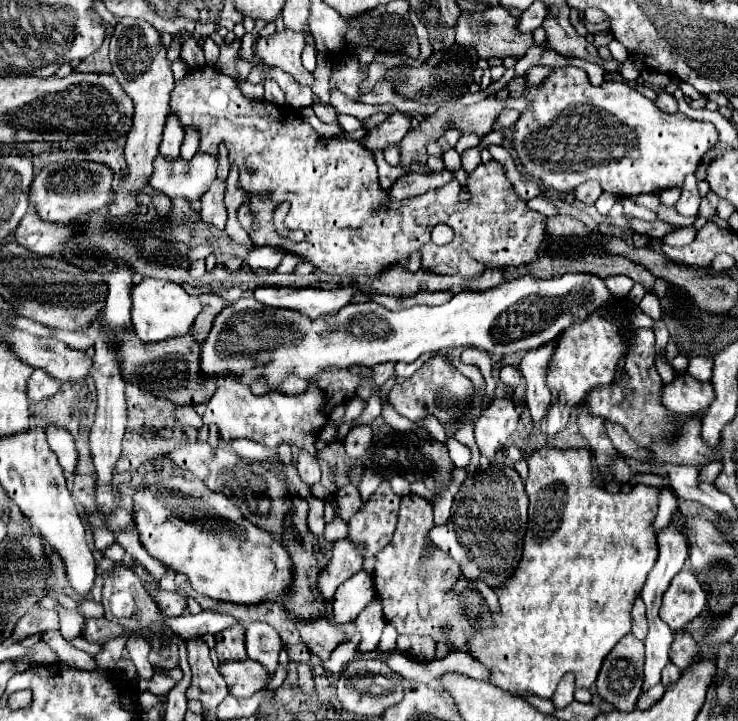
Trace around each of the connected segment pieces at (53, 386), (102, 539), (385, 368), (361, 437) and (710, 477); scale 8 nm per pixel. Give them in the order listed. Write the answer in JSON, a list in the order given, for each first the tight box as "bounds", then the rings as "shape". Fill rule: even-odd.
[{"bounds":[27,370,59,402],"shape":[[[35,370],[27,382],[27,394],[33,402],[51,396],[59,390],[59,384],[45,372],[45,370]]]},{"bounds":[91,528,117,551],"shape":[[[91,528],[91,534],[93,534],[93,544],[99,551],[103,551],[107,547],[117,544],[115,534],[109,532],[107,528]]]},{"bounds":[373,364,393,384],"shape":[[[379,364],[373,368],[373,378],[375,378],[375,384],[385,384],[387,378],[393,376],[393,364]]]},{"bounds":[343,426,371,458],"shape":[[[355,426],[343,440],[349,458],[361,458],[371,444],[371,426]]]},{"bounds":[701,462,721,482],"shape":[[[717,462],[707,464],[707,466],[701,468],[701,480],[703,482],[715,482],[715,478],[717,478],[719,472],[721,472],[721,464],[717,464]]]}]

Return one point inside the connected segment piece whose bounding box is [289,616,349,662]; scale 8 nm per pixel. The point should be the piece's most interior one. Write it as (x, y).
(321, 637)

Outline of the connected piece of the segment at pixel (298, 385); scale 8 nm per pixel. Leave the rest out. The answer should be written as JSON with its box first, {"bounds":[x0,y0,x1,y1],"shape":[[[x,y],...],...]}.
{"bounds":[281,376,307,394],"shape":[[[291,376],[289,380],[285,380],[285,384],[283,384],[281,388],[283,388],[283,392],[287,392],[287,394],[297,394],[297,392],[305,392],[307,382],[301,380],[301,378],[297,378],[297,376]]]}

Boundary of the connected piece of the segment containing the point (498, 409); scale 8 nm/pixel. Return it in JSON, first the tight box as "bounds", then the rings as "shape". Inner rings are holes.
{"bounds":[475,398,519,458],"shape":[[[497,398],[489,408],[481,412],[475,422],[475,442],[479,452],[487,458],[495,454],[497,448],[507,446],[517,432],[519,414],[511,398]]]}

